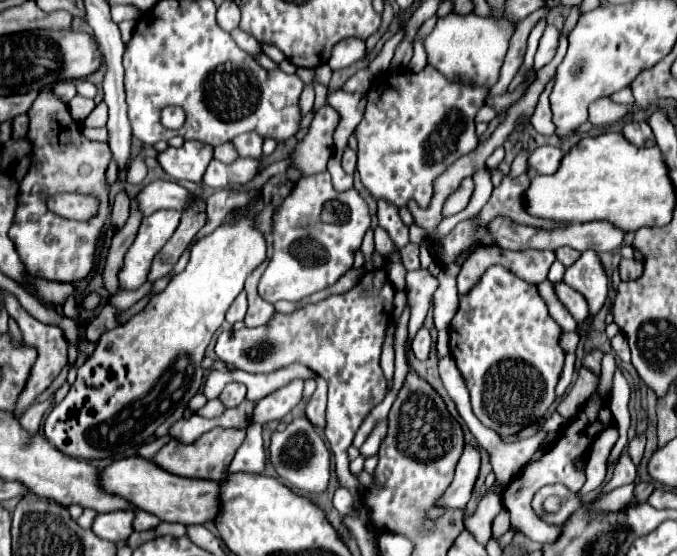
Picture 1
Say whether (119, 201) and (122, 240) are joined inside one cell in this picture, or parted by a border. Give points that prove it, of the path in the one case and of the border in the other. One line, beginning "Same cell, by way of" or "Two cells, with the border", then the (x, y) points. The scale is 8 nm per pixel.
Two cells, with the border (115, 229), (122, 228), (122, 226), (124, 226), (124, 224), (127, 222), (127, 219), (129, 218), (131, 200)

